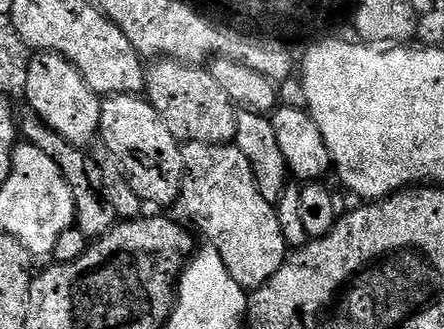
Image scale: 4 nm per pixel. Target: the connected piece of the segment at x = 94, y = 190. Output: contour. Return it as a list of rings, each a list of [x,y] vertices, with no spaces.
[[[30,112],[24,114],[24,118],[22,115],[17,122],[19,133],[30,145],[41,148],[41,152],[45,152],[45,156],[49,156],[55,161],[57,168],[61,168],[61,176],[73,192],[75,225],[79,227],[81,232],[85,232],[88,240],[105,236],[116,226],[117,219],[113,212],[113,204],[109,204],[109,200],[105,196],[105,180],[94,157],[84,147],[66,142],[61,135],[53,132],[53,128],[46,126],[37,115]]]

